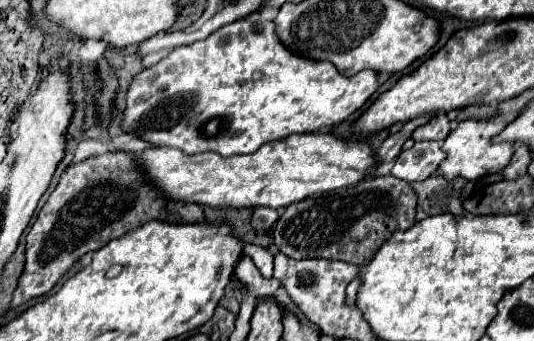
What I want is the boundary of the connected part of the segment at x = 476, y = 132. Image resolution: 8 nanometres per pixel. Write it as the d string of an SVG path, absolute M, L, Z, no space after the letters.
M464 120L458 124L456 130L448 134L448 138L442 144L442 150L446 152L446 158L438 166L438 174L444 176L444 180L452 182L454 178L464 180L480 180L488 174L500 172L514 152L514 144L490 144L490 138L496 136L504 124L492 124L492 122L478 122L478 120Z

